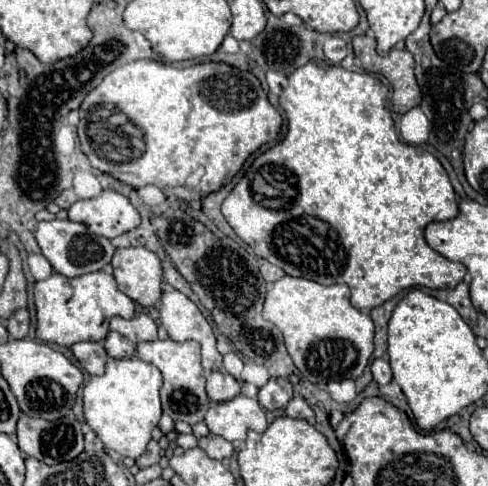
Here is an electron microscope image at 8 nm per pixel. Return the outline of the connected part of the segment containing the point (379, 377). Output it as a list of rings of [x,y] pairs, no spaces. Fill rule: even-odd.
[[[375,359],[373,365],[371,365],[371,371],[373,371],[373,379],[379,383],[379,385],[387,385],[391,383],[393,379],[393,373],[391,373],[391,367],[385,359]]]

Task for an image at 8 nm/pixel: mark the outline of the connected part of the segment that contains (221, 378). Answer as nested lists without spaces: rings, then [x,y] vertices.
[[[225,371],[207,373],[207,395],[211,403],[227,403],[241,393],[241,385]]]

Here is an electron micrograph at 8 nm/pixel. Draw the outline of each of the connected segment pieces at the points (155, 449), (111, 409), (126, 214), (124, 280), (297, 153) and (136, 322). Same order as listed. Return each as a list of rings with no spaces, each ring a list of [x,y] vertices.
[[[151,441],[147,451],[137,459],[137,467],[143,469],[143,467],[149,467],[149,465],[155,465],[155,463],[159,463],[159,459],[161,459],[161,447],[159,447],[157,441]]]
[[[139,357],[109,359],[105,373],[101,377],[91,377],[83,389],[85,421],[107,447],[115,449],[121,457],[137,459],[151,441],[151,431],[157,427],[163,413],[159,401],[161,383],[163,377],[159,369]]]
[[[103,191],[93,199],[73,203],[69,209],[69,219],[85,223],[89,231],[107,239],[115,239],[141,223],[139,211],[117,191]]]
[[[145,247],[117,249],[113,275],[119,289],[143,307],[155,307],[163,293],[163,267],[159,257]]]
[[[309,61],[305,67],[297,69],[289,77],[289,85],[281,91],[281,97],[279,97],[279,105],[287,113],[287,121],[289,121],[287,137],[253,161],[249,173],[235,185],[235,189],[229,193],[229,197],[221,205],[221,213],[227,219],[227,223],[231,225],[231,229],[249,247],[253,247],[253,251],[259,257],[281,267],[291,277],[311,279],[311,281],[321,283],[321,285],[345,283],[351,289],[351,305],[357,309],[369,309],[369,311],[383,305],[385,301],[389,301],[391,297],[395,297],[403,289],[411,289],[411,287],[429,287],[429,289],[457,287],[457,283],[461,283],[465,273],[467,273],[463,263],[455,263],[455,261],[445,259],[443,255],[433,251],[423,237],[423,231],[431,221],[455,219],[459,215],[459,201],[457,201],[453,185],[447,177],[447,171],[443,169],[439,159],[421,147],[407,145],[407,143],[399,141],[395,127],[393,127],[395,125],[393,117],[387,109],[387,93],[389,93],[387,85],[369,73],[353,73],[353,71],[341,69],[337,65],[325,67],[323,61]]]
[[[145,313],[133,317],[133,319],[113,317],[109,327],[111,327],[111,331],[117,331],[123,337],[127,337],[131,343],[155,341],[157,339],[157,323],[149,315],[145,315]]]

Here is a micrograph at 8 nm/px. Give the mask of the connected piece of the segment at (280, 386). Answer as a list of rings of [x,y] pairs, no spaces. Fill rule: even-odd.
[[[269,379],[267,385],[259,389],[257,395],[261,407],[269,411],[285,407],[291,401],[291,397],[293,397],[293,385],[287,379]]]

